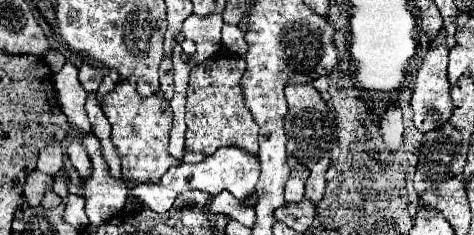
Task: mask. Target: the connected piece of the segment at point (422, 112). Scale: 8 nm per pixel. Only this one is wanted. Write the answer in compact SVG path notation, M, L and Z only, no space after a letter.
M445 28L439 30L435 40L429 44L429 52L423 56L421 66L415 76L415 86L413 86L413 96L411 96L411 108L413 108L413 122L421 132L431 132L439 128L443 122L449 120L453 112L453 102L451 102L451 84L447 80L447 44L445 44Z

